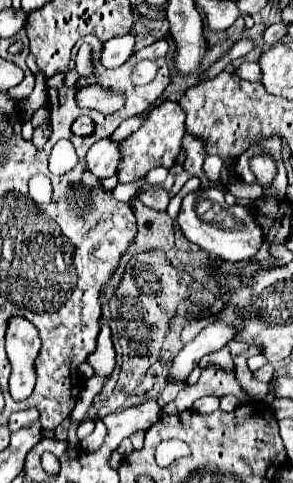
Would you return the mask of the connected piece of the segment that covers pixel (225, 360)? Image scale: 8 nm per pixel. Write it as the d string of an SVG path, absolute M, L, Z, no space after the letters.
M228 347L220 349L220 353L212 353L204 356L198 365L202 370L204 367L208 367L208 363L216 363L218 367L228 369L228 371L232 371L232 369L234 369L234 365L232 365L232 357L230 357L230 349L228 349Z

